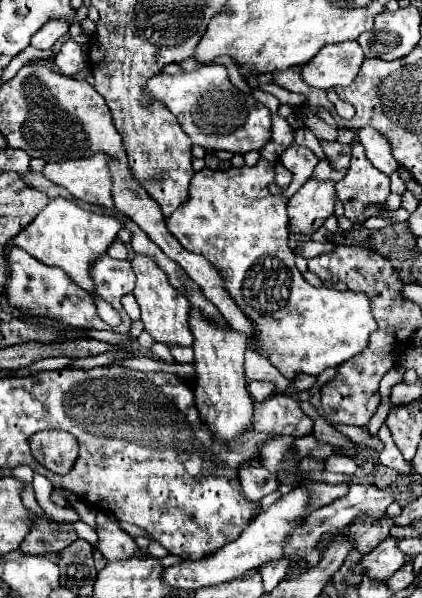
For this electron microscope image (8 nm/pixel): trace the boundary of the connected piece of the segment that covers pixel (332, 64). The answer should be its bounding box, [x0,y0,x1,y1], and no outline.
[302,41,364,89]

